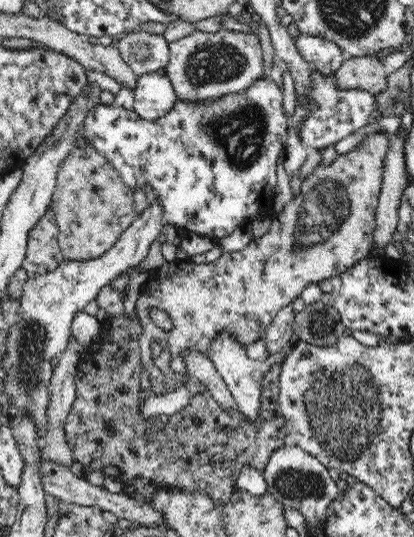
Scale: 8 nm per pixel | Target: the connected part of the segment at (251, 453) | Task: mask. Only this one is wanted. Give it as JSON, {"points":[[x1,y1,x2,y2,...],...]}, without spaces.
{"points":[[125,313,122,317,109,315,107,318,100,327,102,330,98,337,100,341,94,341,93,345,83,349,82,362,75,377,75,400,64,425,65,440,73,451,75,460,84,466,87,465,90,472,101,471,106,478,112,477,121,483,126,483,134,477,148,478,155,487,202,492,208,494,214,500,214,504,223,508,230,501,231,495,238,491,237,477,242,466,252,464,252,467,263,473,272,452,288,442,279,404,280,364,274,364,262,379,261,409,256,421,245,419,238,409,234,409,232,413,224,411,207,389,202,393,196,393,186,407,169,416,168,423,162,424,166,435,156,433,154,440,148,441,146,420,139,413,138,393,134,393,134,385,140,385,140,374,128,375,143,369,139,346,143,329,136,313,133,320]]}

